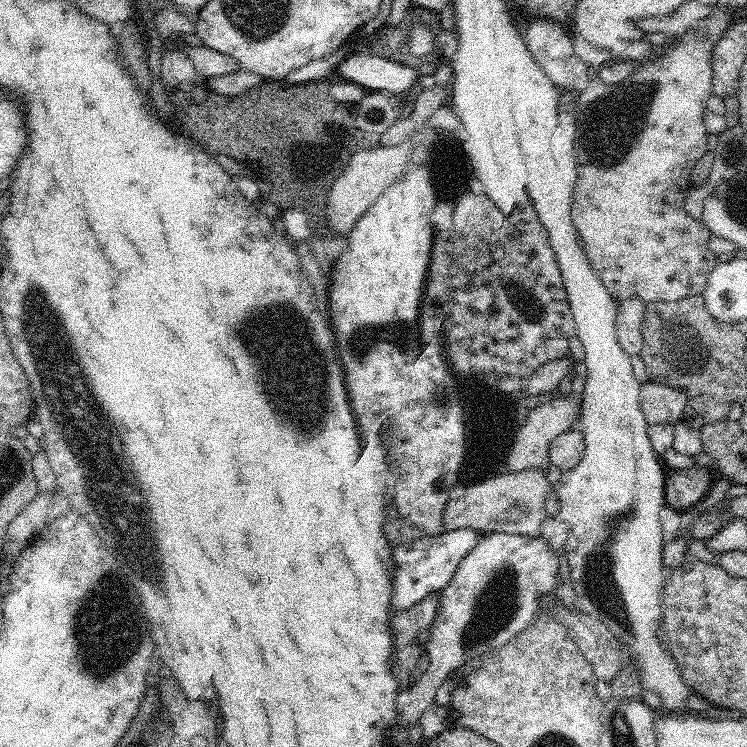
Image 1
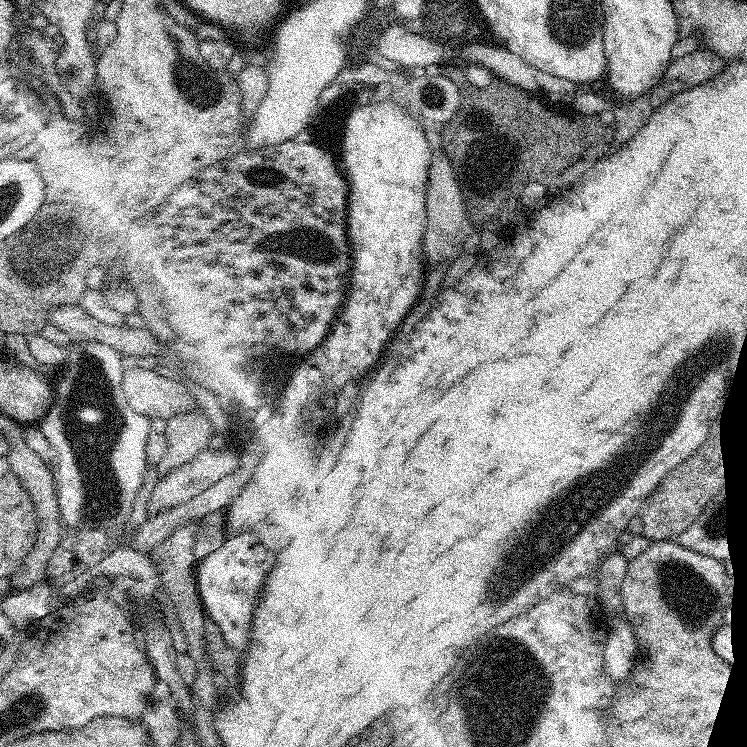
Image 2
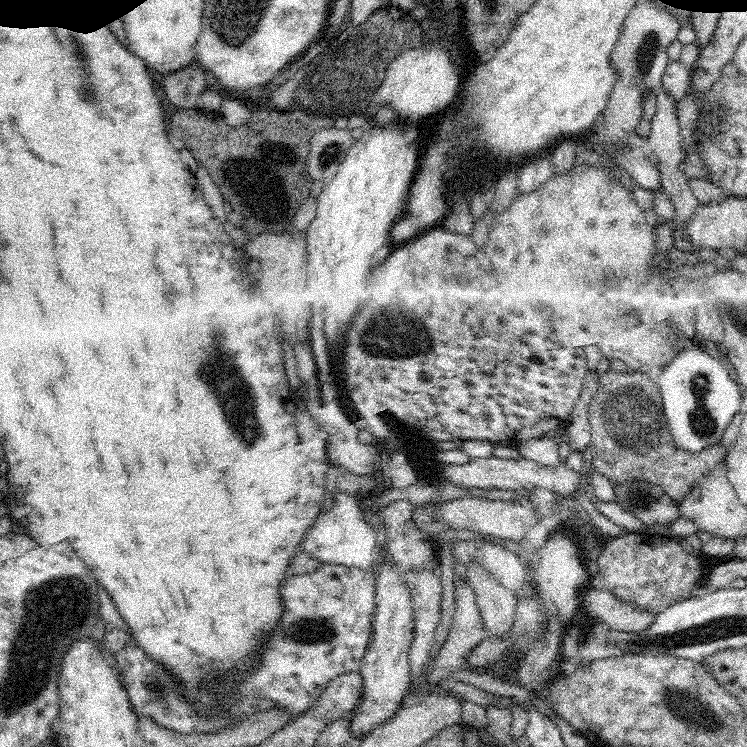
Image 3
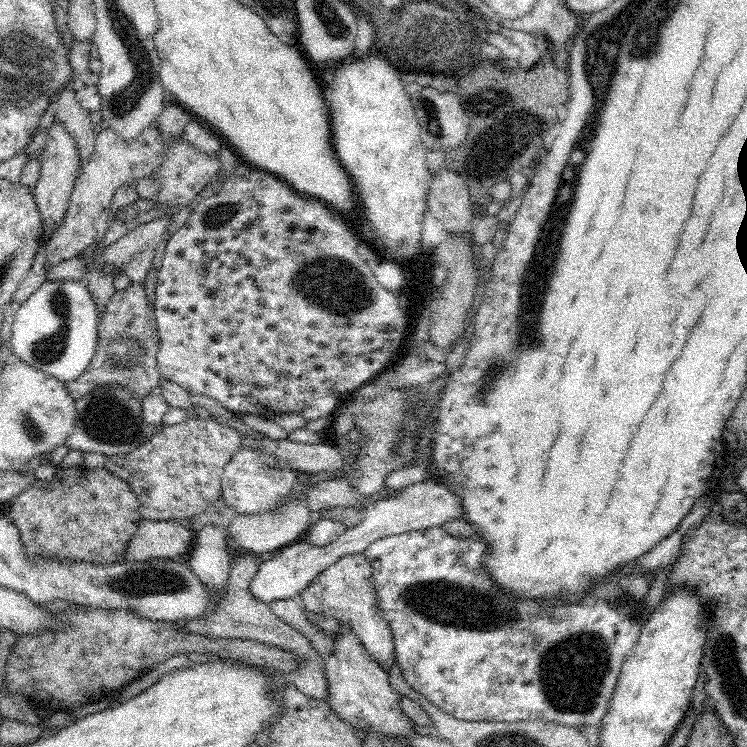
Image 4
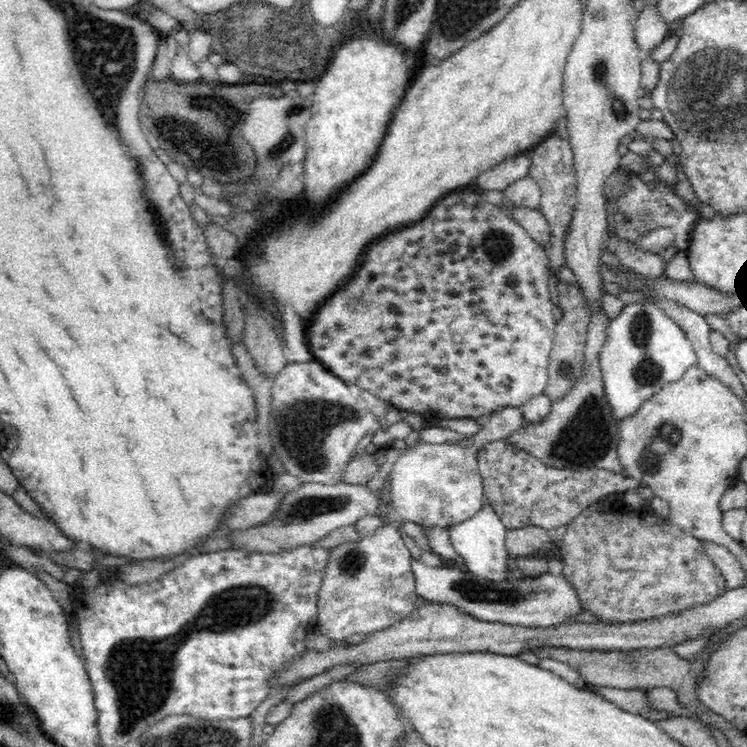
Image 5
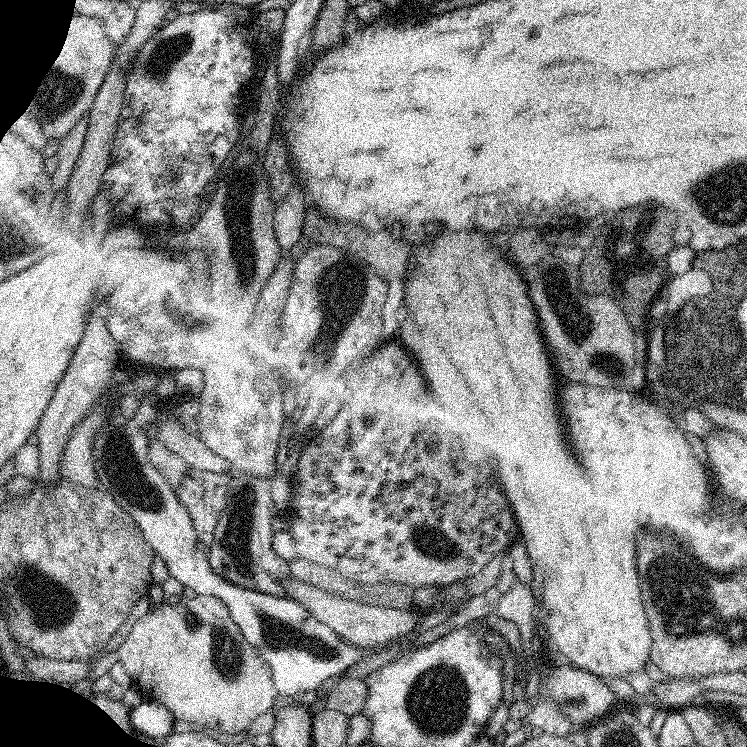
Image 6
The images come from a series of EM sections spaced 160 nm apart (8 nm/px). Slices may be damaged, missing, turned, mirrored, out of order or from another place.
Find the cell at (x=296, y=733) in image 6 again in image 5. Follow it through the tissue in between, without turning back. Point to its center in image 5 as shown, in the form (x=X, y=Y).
(x=746, y=320)

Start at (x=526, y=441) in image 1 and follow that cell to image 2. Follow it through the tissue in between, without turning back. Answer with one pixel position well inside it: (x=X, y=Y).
(x=186, y=436)

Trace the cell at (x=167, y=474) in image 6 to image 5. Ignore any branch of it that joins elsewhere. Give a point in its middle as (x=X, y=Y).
(x=531, y=542)

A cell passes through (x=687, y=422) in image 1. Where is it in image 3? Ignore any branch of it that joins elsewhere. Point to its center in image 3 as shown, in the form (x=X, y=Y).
(x=632, y=441)

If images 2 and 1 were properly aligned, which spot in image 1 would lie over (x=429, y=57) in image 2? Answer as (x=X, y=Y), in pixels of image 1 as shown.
(x=386, y=75)

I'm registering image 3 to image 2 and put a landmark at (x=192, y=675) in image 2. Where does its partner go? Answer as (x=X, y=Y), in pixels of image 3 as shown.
(x=336, y=736)

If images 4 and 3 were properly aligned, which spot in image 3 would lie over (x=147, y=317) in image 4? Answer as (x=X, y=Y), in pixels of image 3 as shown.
(x=602, y=377)

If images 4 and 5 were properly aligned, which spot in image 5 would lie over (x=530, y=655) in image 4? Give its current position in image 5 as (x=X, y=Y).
(x=182, y=665)

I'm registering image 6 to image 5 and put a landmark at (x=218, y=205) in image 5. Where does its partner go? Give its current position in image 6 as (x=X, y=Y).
(x=540, y=266)

